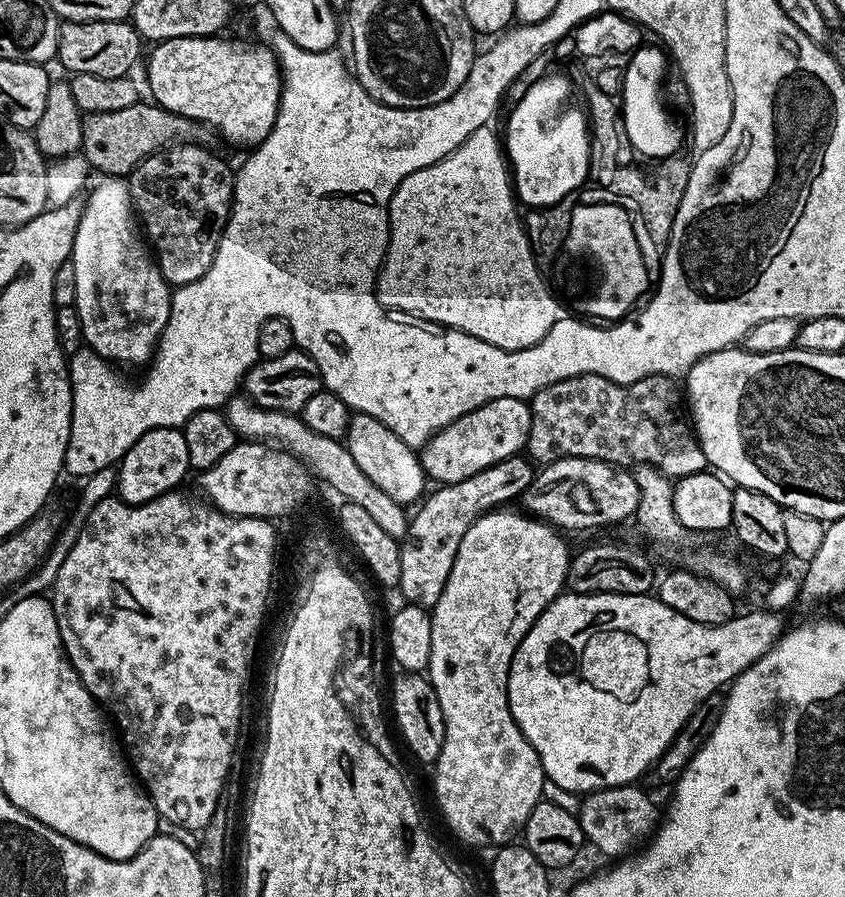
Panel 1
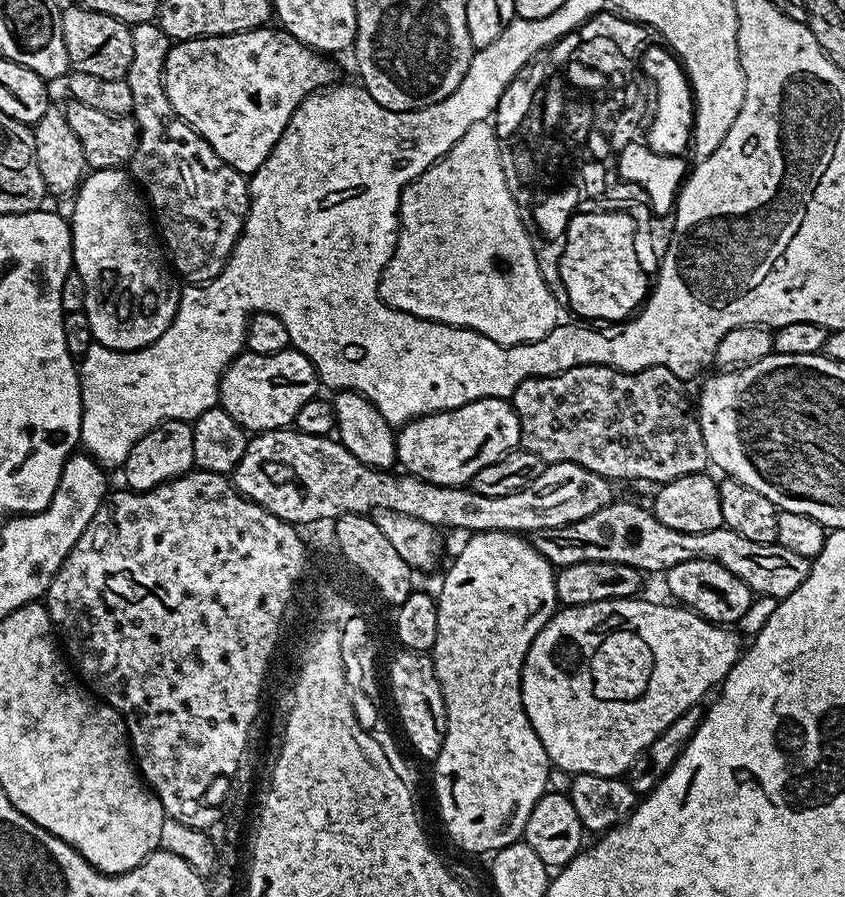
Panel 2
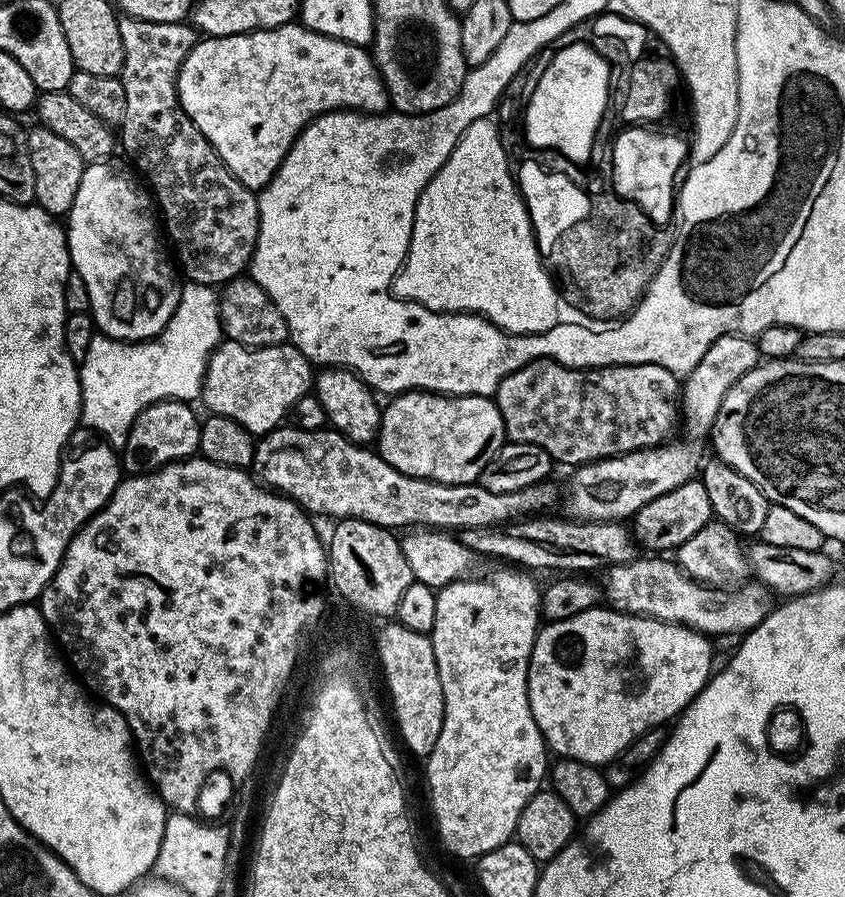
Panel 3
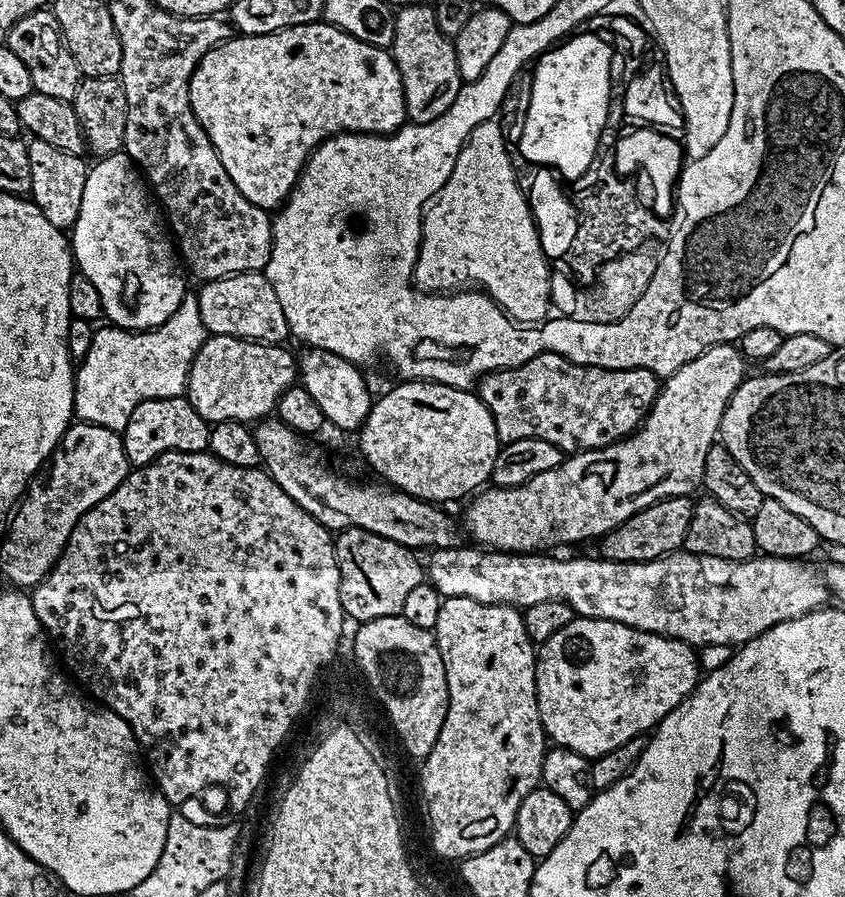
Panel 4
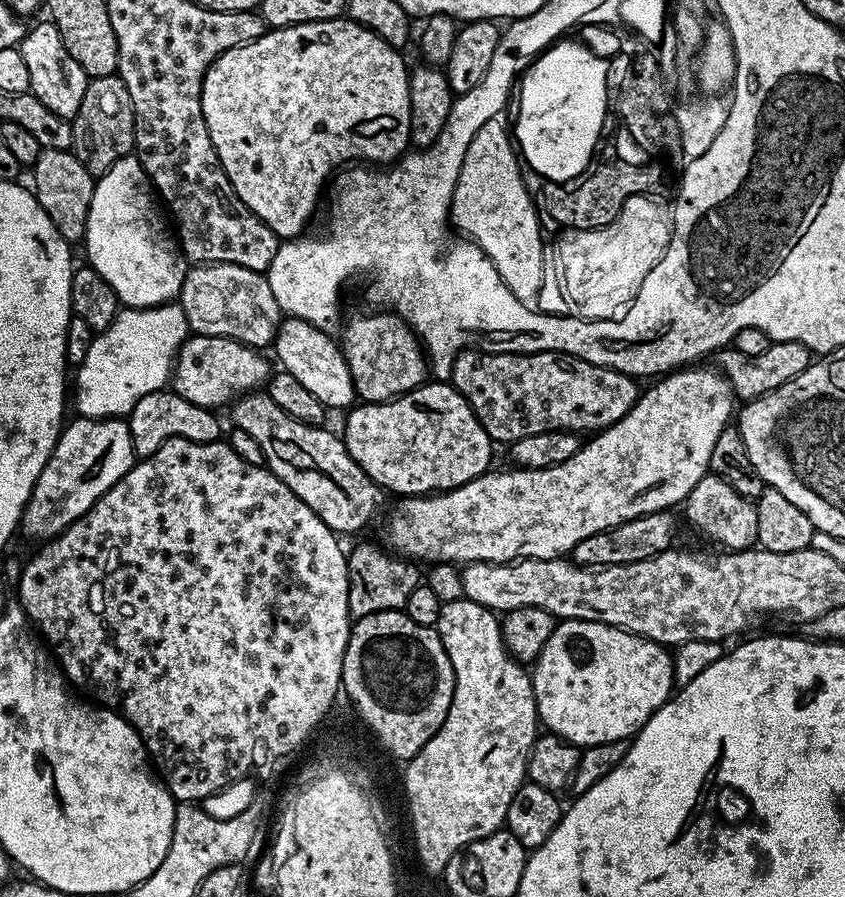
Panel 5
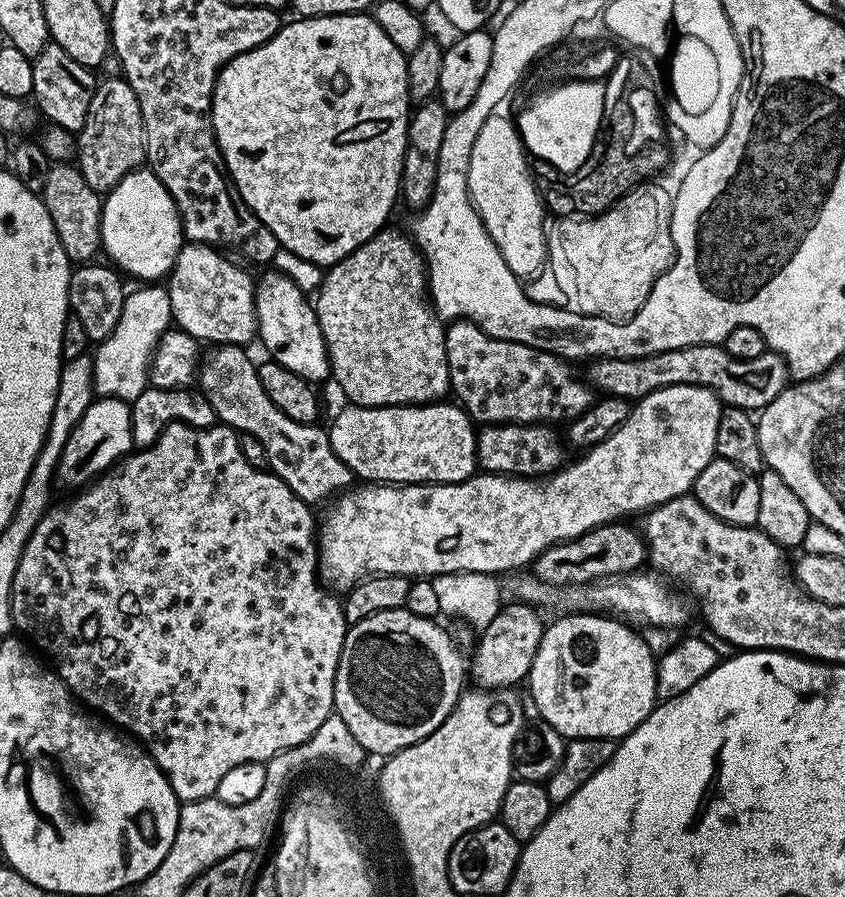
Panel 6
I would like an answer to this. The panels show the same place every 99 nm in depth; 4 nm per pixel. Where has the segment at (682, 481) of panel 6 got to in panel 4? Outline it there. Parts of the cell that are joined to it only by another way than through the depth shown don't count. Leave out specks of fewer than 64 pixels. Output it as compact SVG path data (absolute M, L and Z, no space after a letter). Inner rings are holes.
M735 343L713 344L712 347L706 348L698 358L694 358L690 362L686 362L677 372L672 373L663 381L660 393L656 396L656 401L652 403L652 409L644 418L644 423L632 433L631 436L625 436L623 440L615 440L610 446L605 448L595 448L589 452L578 452L569 455L558 466L554 466L554 470L546 470L546 474L534 474L534 478L530 478L524 484L519 484L513 488L497 488L495 486L485 487L483 490L477 491L471 497L472 505L468 508L468 513L462 516L462 524L466 529L467 535L472 536L477 545L483 546L488 550L499 550L501 552L523 552L525 554L535 553L537 550L552 550L555 544L576 544L579 540L592 540L605 536L610 530L614 530L622 522L626 522L634 514L638 514L644 508L648 508L652 504L656 504L660 500L665 500L667 496L686 496L693 490L692 487L699 485L704 479L704 467L706 466L706 450L710 450L712 444L717 443L720 434L720 423L722 422L722 414L726 410L726 406L730 402L730 398L734 394L734 390L738 390L738 386L746 378L746 361L744 355L741 354L739 347Z

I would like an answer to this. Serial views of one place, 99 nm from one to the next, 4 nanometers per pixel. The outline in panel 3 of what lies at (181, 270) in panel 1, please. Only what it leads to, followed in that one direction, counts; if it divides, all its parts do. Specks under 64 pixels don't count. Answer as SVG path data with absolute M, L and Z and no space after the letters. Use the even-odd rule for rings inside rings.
M121 15L119 21L124 51L124 65L119 78L126 90L126 114L123 124L118 128L119 143L136 163L135 171L146 181L158 205L167 239L174 249L175 259L183 275L188 275L187 279L194 284L223 286L237 279L243 273L240 271L243 268L245 271L252 263L260 229L260 201L253 189L238 182L210 142L180 109L176 99L176 79L186 54L190 54L196 44L197 29L188 22L146 22L126 15Z

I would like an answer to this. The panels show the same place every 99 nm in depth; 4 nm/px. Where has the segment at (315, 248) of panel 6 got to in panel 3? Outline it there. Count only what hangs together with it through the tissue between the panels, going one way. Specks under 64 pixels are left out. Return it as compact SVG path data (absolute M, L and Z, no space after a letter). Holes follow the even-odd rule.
M299 22L283 24L277 28L264 28L261 32L243 32L237 36L210 36L197 39L196 44L186 54L186 58L180 67L180 73L176 79L176 99L180 109L183 110L194 122L194 126L210 142L210 146L222 158L222 162L247 188L259 190L265 188L276 175L278 166L286 158L292 143L298 138L298 134L311 120L324 115L325 112L362 112L365 114L384 114L389 111L390 101L388 91L384 85L384 79L376 68L376 61L372 59L371 51L367 47L350 42L342 42L338 38L330 38L326 34L318 34L314 30L304 27Z

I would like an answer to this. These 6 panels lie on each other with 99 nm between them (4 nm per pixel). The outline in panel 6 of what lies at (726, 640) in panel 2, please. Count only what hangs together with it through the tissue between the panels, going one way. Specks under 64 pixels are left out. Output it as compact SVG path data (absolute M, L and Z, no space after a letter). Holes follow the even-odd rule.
M564 614L547 625L544 629L544 637L538 646L538 650L534 654L534 662L532 669L528 672L526 687L532 691L532 700L536 703L536 708L540 711L539 719L545 724L554 726L554 730L558 730L568 740L577 740L578 738L606 738L607 740L615 740L617 742L629 736L637 726L644 721L652 712L658 703L656 694L656 661L657 657L650 650L650 646L646 646L643 635L639 631L631 632L624 623L619 619L608 620L604 614Z

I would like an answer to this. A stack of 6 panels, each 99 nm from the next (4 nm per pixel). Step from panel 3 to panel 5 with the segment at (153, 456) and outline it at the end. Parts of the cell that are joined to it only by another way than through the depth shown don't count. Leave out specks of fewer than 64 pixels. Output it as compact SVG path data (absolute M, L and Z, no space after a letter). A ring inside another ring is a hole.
M171 390L146 394L146 398L142 398L134 406L132 415L127 417L128 429L132 435L132 451L140 458L153 456L162 442L175 436L203 444L219 440L222 432L220 433L220 420L216 416L219 415L213 409L194 406L194 402L186 402L186 398Z

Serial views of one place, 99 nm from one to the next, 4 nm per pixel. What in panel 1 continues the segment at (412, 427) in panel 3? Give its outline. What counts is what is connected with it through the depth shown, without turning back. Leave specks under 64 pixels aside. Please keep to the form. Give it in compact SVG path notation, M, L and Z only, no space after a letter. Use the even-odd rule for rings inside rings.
M498 398L486 402L478 410L450 422L431 437L424 452L419 453L424 471L441 485L457 484L491 464L509 460L527 445L532 421L531 407L518 398Z

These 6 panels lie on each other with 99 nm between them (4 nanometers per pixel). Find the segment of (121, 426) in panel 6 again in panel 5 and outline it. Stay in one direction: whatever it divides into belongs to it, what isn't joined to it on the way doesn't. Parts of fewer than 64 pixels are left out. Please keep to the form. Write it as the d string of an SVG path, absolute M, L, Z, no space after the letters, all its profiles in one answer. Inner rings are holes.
M89 416L76 418L76 421L69 423L61 431L56 439L54 450L30 494L28 504L24 507L24 516L20 520L19 531L24 532L28 540L40 540L47 542L57 536L59 532L64 532L82 514L86 514L106 494L110 489L128 473L134 463L134 453L132 451L132 435L128 429L127 419L109 418L106 420L95 420Z

